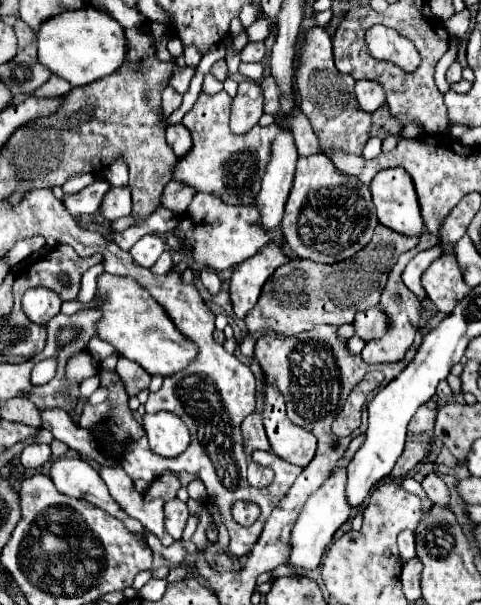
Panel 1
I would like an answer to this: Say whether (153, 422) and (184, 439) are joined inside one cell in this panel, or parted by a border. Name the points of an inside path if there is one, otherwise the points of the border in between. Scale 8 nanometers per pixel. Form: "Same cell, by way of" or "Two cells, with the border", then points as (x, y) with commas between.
Same cell, by way of (180, 435)

